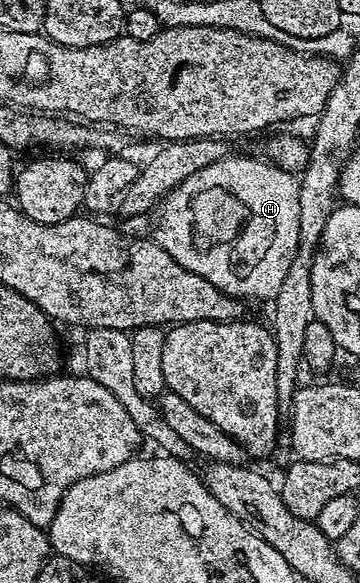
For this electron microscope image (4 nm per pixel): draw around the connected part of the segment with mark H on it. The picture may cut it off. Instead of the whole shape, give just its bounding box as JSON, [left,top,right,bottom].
[155,155,299,301]

